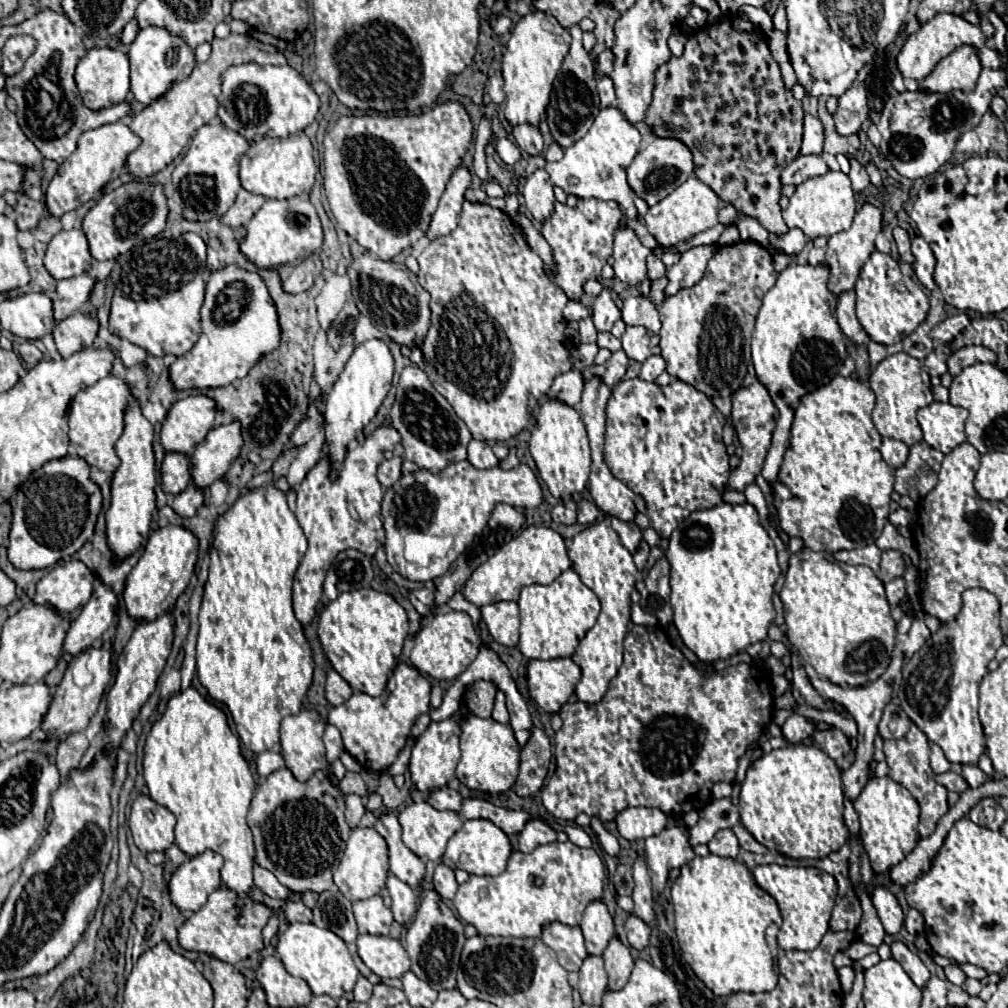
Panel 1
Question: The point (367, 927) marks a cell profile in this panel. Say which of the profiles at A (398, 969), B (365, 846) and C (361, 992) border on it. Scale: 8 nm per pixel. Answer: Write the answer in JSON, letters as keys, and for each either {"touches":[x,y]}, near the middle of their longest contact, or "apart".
{"A":{"touches":[373,935]},"B":{"touches":[366,899]},"C":"apart"}

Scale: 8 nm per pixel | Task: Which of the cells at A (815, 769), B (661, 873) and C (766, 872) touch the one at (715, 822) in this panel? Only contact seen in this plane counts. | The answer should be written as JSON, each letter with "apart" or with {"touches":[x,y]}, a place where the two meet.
{"A":{"touches":[738,812]},"B":{"touches":[688,839]},"C":"apart"}

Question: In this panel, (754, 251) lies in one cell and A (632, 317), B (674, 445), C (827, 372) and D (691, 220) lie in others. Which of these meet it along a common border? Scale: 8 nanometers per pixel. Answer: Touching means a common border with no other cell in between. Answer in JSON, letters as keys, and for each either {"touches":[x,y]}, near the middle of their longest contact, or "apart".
{"A":{"touches":[658,313]},"B":{"touches":[693,387]},"C":{"touches":[757,314]},"D":"apart"}

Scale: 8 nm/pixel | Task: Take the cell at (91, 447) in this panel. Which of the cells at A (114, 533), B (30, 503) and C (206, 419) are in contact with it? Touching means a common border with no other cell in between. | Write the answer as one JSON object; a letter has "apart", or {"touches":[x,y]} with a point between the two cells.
{"A":{"touches":[119,436]},"B":{"touches":[82,458]},"C":"apart"}

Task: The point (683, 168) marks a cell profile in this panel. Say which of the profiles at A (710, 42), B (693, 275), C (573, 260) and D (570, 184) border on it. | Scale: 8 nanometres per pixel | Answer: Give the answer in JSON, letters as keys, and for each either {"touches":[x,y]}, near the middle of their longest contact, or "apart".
{"A":{"touches":[686,146]},"B":"apart","C":"apart","D":{"touches":[626,175]}}

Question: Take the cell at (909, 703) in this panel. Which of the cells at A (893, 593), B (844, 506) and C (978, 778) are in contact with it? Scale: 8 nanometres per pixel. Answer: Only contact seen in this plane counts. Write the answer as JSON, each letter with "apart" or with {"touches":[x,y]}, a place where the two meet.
{"A":"apart","B":"apart","C":{"touches":[969,764]}}

